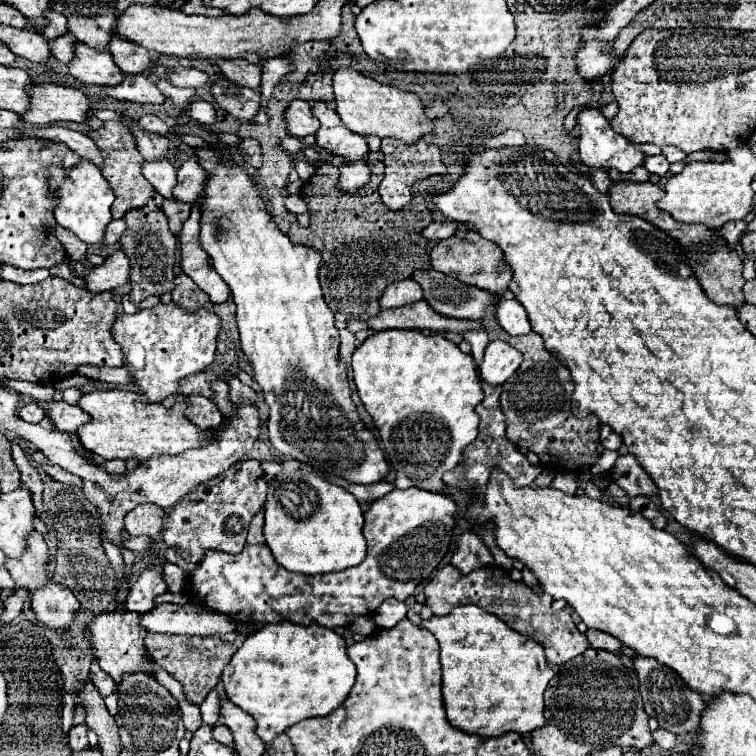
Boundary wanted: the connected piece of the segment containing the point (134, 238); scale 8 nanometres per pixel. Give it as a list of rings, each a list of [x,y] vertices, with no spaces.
[[[149,203],[141,209],[131,209],[125,215],[129,229],[125,231],[121,239],[121,249],[127,253],[131,259],[131,301],[141,303],[145,297],[157,295],[161,297],[163,293],[171,293],[171,287],[175,287],[175,249],[177,249],[177,239],[171,235],[167,227],[167,217],[165,213],[155,205]]]

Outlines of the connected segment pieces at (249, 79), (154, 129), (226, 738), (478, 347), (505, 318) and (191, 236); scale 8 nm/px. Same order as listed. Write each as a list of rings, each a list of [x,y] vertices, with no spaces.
[[[233,59],[233,61],[219,61],[219,67],[223,75],[233,83],[249,87],[253,91],[261,91],[261,65],[247,63],[245,59]]]
[[[146,115],[138,121],[139,126],[149,132],[164,136],[165,133],[169,133],[175,129],[174,127],[168,126],[164,121],[155,115]]]
[[[221,723],[215,725],[213,737],[215,737],[215,741],[219,741],[219,743],[223,743],[223,745],[233,745],[233,735],[231,735],[231,731],[227,731],[227,727],[223,727]]]
[[[469,331],[469,333],[463,335],[463,339],[467,339],[467,341],[471,343],[471,347],[473,347],[471,355],[473,355],[473,359],[475,359],[475,367],[479,369],[479,365],[481,365],[481,361],[483,361],[483,351],[485,351],[485,347],[487,347],[487,343],[489,343],[487,333],[485,333],[485,331]]]
[[[501,299],[497,307],[497,321],[509,335],[527,335],[531,331],[531,323],[523,305],[517,299]]]
[[[201,201],[193,203],[191,215],[185,221],[183,231],[179,235],[181,257],[183,257],[181,269],[201,287],[201,291],[205,291],[211,297],[213,303],[223,303],[229,297],[229,287],[211,267],[211,259],[203,251],[199,241],[199,229],[201,229]]]

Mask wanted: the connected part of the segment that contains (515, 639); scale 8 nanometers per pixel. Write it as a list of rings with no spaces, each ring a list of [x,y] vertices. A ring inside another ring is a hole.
[[[477,605],[455,607],[449,615],[423,621],[441,647],[443,701],[453,727],[481,735],[499,737],[507,731],[519,735],[543,727],[543,693],[553,677],[537,641],[509,629],[497,615]]]

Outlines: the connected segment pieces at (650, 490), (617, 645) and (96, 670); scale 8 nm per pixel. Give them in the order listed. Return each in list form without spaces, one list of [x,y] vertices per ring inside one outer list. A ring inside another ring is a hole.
[[[631,453],[619,455],[617,463],[613,465],[613,481],[623,487],[631,499],[637,495],[655,497],[659,493],[653,479],[643,471],[643,467]]]
[[[587,629],[587,639],[591,643],[593,649],[607,649],[607,651],[619,651],[621,649],[621,641],[603,633],[603,631],[597,631],[597,629]]]
[[[91,663],[89,679],[91,679],[91,683],[99,689],[101,697],[107,697],[107,695],[111,695],[111,693],[115,691],[115,683],[113,683],[113,679],[99,667],[99,663]]]

